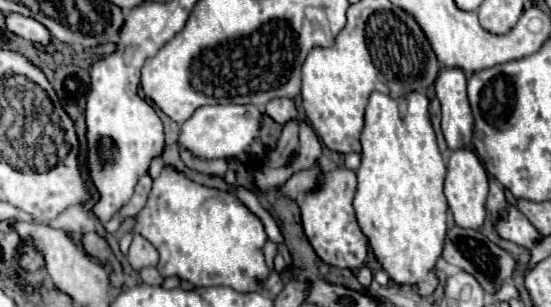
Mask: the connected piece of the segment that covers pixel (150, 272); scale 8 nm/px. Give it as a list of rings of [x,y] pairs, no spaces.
[[[145,267],[139,271],[139,275],[141,275],[143,283],[147,283],[147,285],[161,285],[161,281],[163,281],[163,277],[159,275],[159,271],[155,267]]]

